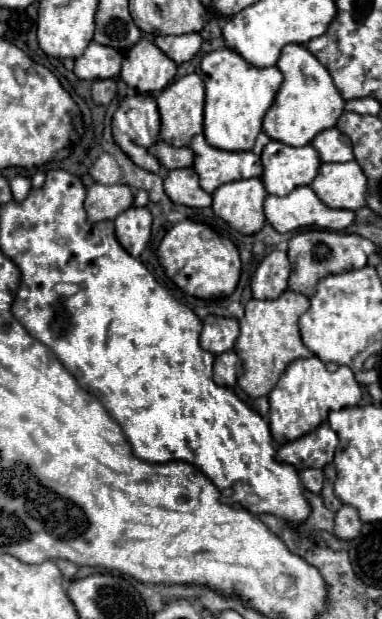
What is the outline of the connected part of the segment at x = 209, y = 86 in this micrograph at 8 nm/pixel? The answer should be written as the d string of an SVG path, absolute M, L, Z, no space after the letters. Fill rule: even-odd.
M231 49L211 51L201 61L201 77L205 83L205 119L203 135L211 147L223 151L251 151L257 135L261 133L261 121L269 111L283 75L277 67L257 69L249 65L241 55Z

